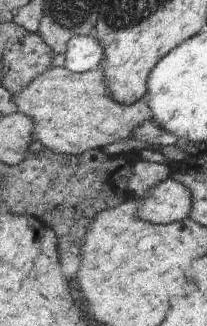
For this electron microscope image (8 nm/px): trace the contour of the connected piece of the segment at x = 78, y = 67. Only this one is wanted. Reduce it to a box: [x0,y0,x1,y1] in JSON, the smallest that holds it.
[64,33,105,73]

